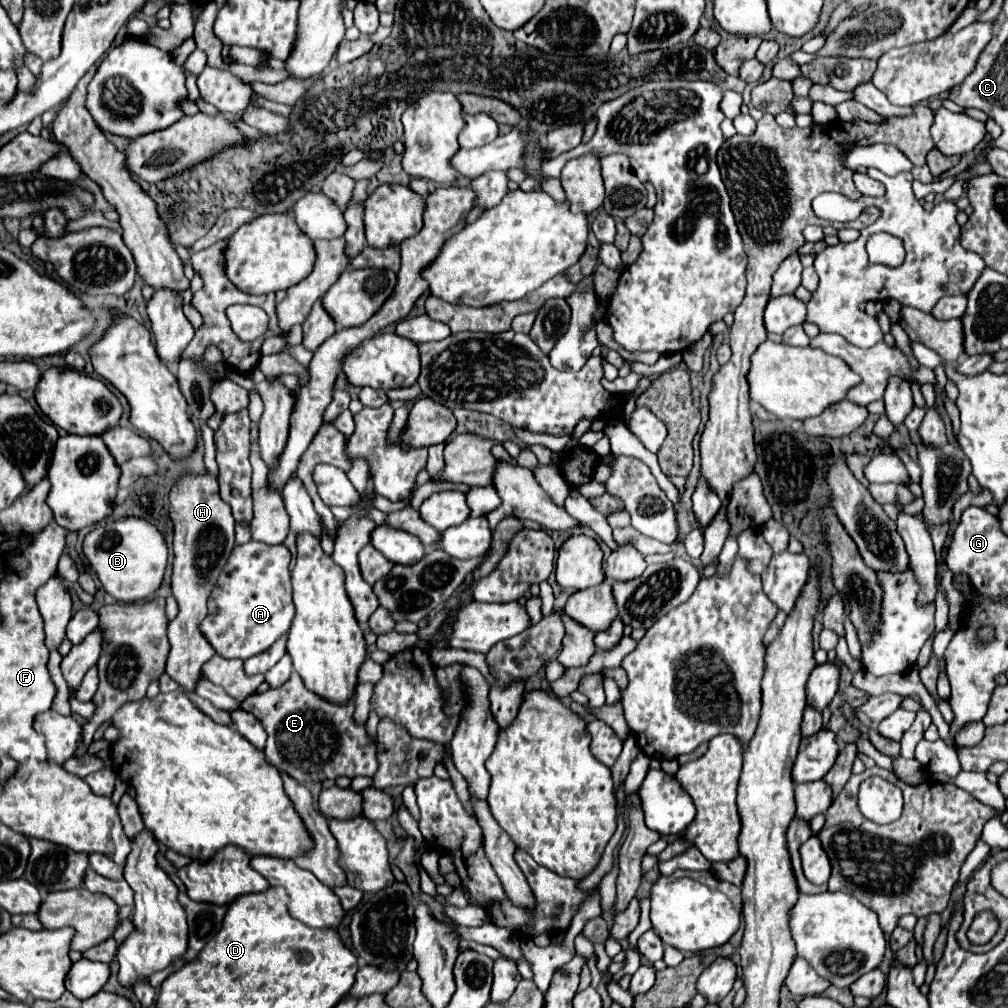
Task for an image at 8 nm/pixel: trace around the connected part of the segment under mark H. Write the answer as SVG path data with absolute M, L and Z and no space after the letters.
M209 474L203 476L185 476L177 482L171 492L171 520L173 520L173 574L171 586L173 596L179 604L179 614L169 622L169 642L171 652L167 658L165 672L185 690L195 692L197 684L203 678L201 666L215 656L213 646L205 640L199 630L201 620L207 616L207 600L221 568L225 568L229 552L235 544L233 516L231 508L219 498L217 480Z

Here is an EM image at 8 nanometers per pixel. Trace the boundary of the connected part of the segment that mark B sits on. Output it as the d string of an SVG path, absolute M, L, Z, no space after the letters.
M125 516L113 522L101 522L93 528L83 540L83 554L89 560L91 568L97 572L105 592L109 592L119 602L135 602L149 598L163 580L167 564L167 544L163 534L151 522Z

